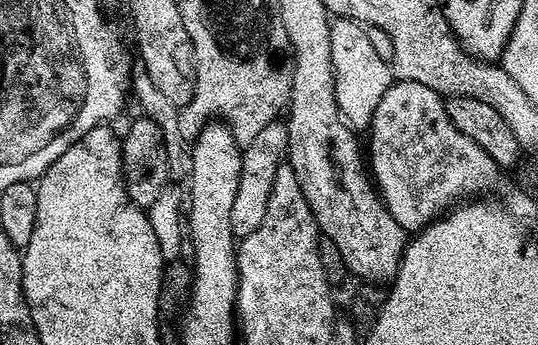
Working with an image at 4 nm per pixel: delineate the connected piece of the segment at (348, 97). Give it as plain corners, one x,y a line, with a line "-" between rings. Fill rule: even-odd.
333,17
331,31
331,63
335,75
335,99
341,115
357,131
368,128
379,99
389,90
395,78
393,70
387,73
365,73
365,38
361,33
366,29
352,17

